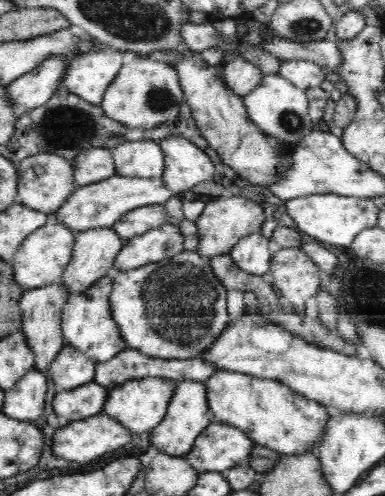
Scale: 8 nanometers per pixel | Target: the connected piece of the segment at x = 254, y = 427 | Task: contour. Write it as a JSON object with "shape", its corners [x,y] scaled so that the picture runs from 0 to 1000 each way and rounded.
{"shape":[[[561,748],[535,774],[535,792],[551,851],[629,867],[668,895],[701,903],[714,917],[795,917],[834,893],[849,871],[852,823],[758,788],[738,770],[629,750]]]}

